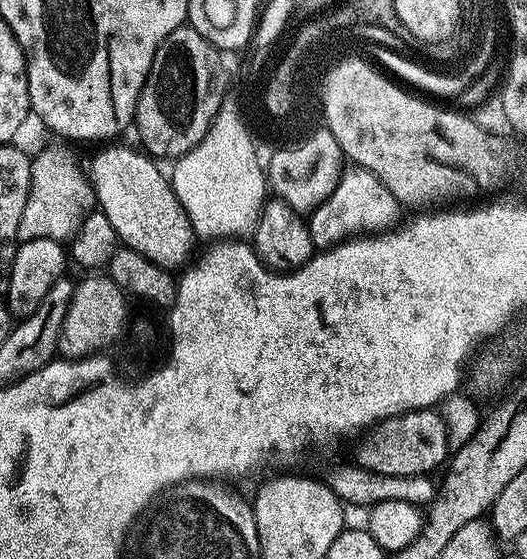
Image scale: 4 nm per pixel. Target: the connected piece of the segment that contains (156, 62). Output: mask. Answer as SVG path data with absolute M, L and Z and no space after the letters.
M189 24L176 28L160 44L154 53L152 68L146 77L144 88L138 97L138 107L134 109L133 125L138 126L138 138L141 149L155 160L170 158L177 160L187 154L193 146L208 132L208 128L221 108L221 101L228 95L226 89L226 70L222 67L223 55L200 32L196 32Z

